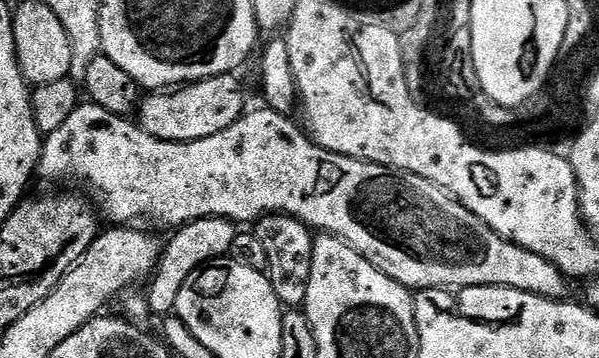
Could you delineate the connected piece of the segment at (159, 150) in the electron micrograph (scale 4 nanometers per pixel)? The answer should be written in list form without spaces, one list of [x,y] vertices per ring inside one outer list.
[[[81,102],[78,103],[77,109],[71,114],[71,118],[67,118],[67,122],[63,122],[63,126],[59,126],[59,130],[50,132],[44,137],[41,146],[39,176],[42,176],[49,184],[61,184],[57,186],[69,186],[72,180],[78,180],[86,188],[84,191],[94,201],[101,200],[101,208],[105,211],[106,218],[110,220],[109,224],[113,226],[144,226],[149,230],[158,230],[157,228],[176,230],[182,228],[185,224],[190,224],[203,218],[211,218],[212,216],[232,220],[238,226],[249,226],[270,213],[281,213],[301,220],[310,230],[316,230],[321,234],[338,236],[340,240],[346,240],[356,252],[363,254],[363,258],[367,258],[367,262],[371,262],[380,272],[395,278],[395,282],[399,282],[410,290],[424,290],[426,288],[444,288],[446,290],[514,288],[515,290],[523,290],[536,296],[542,296],[548,300],[561,302],[566,299],[565,284],[567,284],[567,277],[554,264],[547,262],[539,254],[528,252],[526,248],[521,248],[518,244],[512,244],[510,240],[503,239],[498,232],[491,230],[491,226],[487,226],[487,222],[483,222],[478,216],[471,214],[471,210],[467,210],[467,206],[459,203],[451,193],[439,186],[435,186],[435,182],[431,182],[427,178],[419,178],[419,174],[399,172],[391,168],[385,168],[382,164],[373,164],[369,160],[356,160],[350,156],[340,156],[334,152],[323,150],[318,144],[314,144],[308,135],[302,131],[298,121],[296,124],[296,119],[280,116],[277,112],[273,112],[266,107],[262,107],[260,111],[246,111],[241,119],[236,120],[231,126],[227,126],[227,130],[223,130],[211,138],[180,144],[179,142],[167,142],[166,140],[155,138],[151,134],[144,132],[140,123],[134,122],[125,116],[116,116],[113,113],[109,113],[103,106],[92,102]]]

